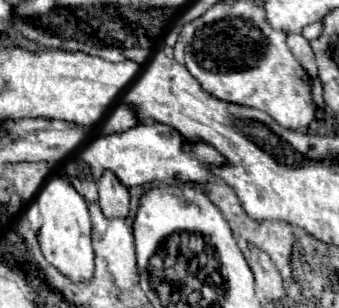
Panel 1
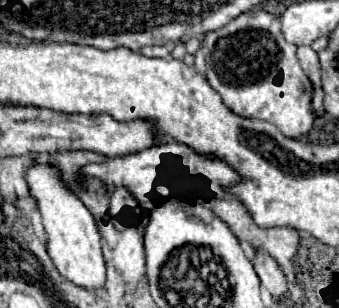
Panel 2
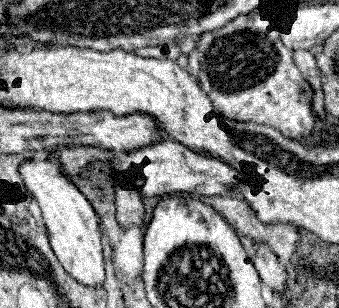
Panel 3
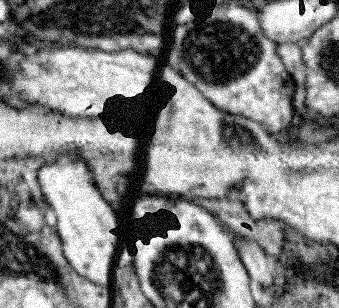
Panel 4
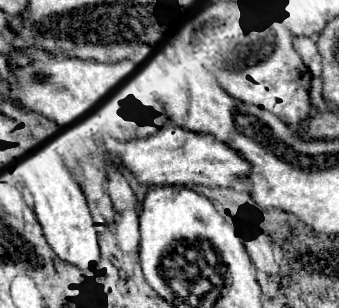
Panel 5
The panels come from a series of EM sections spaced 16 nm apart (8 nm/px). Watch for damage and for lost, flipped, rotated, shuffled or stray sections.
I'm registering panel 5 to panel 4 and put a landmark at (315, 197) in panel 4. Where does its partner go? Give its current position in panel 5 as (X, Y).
(327, 192)

